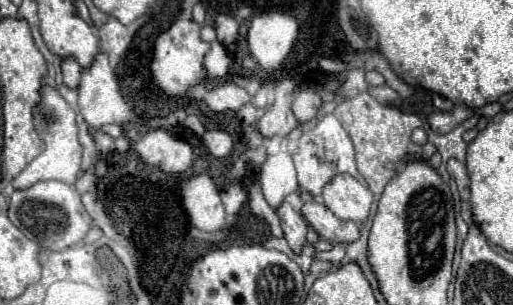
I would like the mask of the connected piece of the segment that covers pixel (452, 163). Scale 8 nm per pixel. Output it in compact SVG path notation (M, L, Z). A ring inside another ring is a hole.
M449 159L447 163L447 171L449 175L455 179L457 187L459 187L459 195L461 195L461 215L465 219L467 225L473 223L471 219L471 207L469 207L469 175L467 175L467 169L461 161L457 159Z

